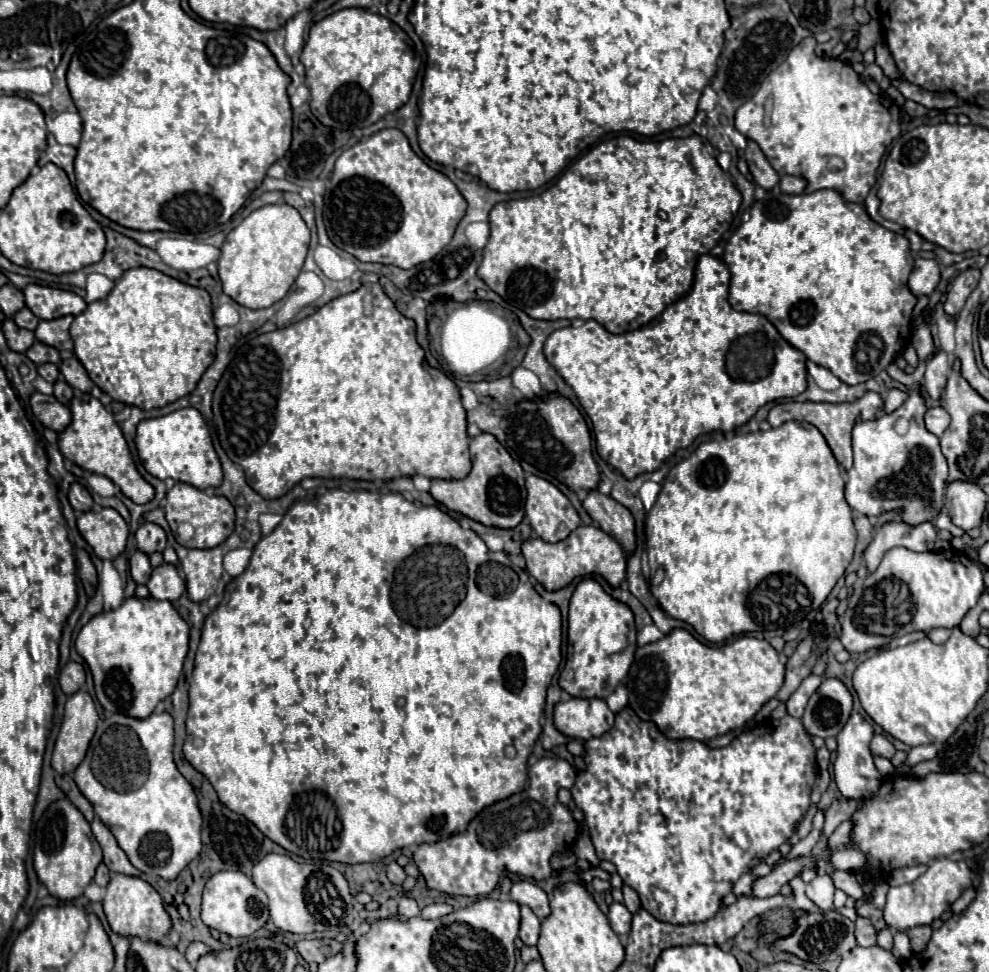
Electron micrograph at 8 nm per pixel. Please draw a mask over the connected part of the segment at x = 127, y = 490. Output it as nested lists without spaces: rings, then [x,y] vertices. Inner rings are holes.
[[[76,392],[74,398],[70,400],[70,412],[72,412],[72,422],[62,432],[58,432],[58,448],[64,454],[64,458],[72,460],[74,464],[94,474],[108,476],[122,490],[122,494],[134,500],[136,504],[150,502],[154,498],[154,488],[138,474],[128,444],[122,436],[122,430],[116,424],[114,416],[102,406],[102,402],[92,394]]]

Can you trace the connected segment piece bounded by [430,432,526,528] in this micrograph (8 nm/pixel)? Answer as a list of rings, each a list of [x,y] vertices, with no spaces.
[[[480,432],[478,436],[470,438],[470,456],[472,456],[470,474],[462,480],[432,480],[430,486],[432,498],[444,504],[446,508],[460,512],[472,520],[478,520],[486,526],[498,528],[518,526],[524,518],[524,502],[526,502],[522,466],[488,432]]]

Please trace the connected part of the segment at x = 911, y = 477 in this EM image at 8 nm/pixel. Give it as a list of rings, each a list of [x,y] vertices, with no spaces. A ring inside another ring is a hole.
[[[924,314],[916,318],[916,334],[912,338],[920,364],[912,374],[906,374],[900,370],[896,364],[888,366],[888,374],[904,382],[912,394],[908,400],[894,410],[892,414],[880,416],[876,420],[864,420],[856,422],[852,430],[852,448],[854,448],[854,466],[848,470],[848,480],[846,480],[846,500],[850,508],[866,514],[866,516],[880,516],[884,510],[892,508],[902,508],[902,520],[906,524],[920,524],[926,520],[934,520],[938,516],[938,510],[944,506],[944,492],[946,492],[946,478],[948,478],[948,464],[946,458],[940,452],[938,438],[930,434],[924,426],[924,414],[926,414],[926,404],[918,392],[924,368],[926,368],[926,356],[934,352],[932,336],[930,336],[930,326],[924,324]],[[898,418],[908,420],[908,430],[906,434],[898,434],[894,428],[894,422]]]

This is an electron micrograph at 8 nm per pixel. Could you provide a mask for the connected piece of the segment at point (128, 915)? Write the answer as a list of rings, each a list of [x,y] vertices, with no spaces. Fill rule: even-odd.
[[[112,874],[110,884],[108,884],[108,892],[106,892],[102,904],[104,904],[106,918],[110,922],[110,928],[116,934],[126,936],[126,938],[140,936],[142,940],[154,940],[154,942],[160,942],[160,944],[166,942],[166,934],[172,928],[172,920],[162,906],[160,894],[140,876]]]

